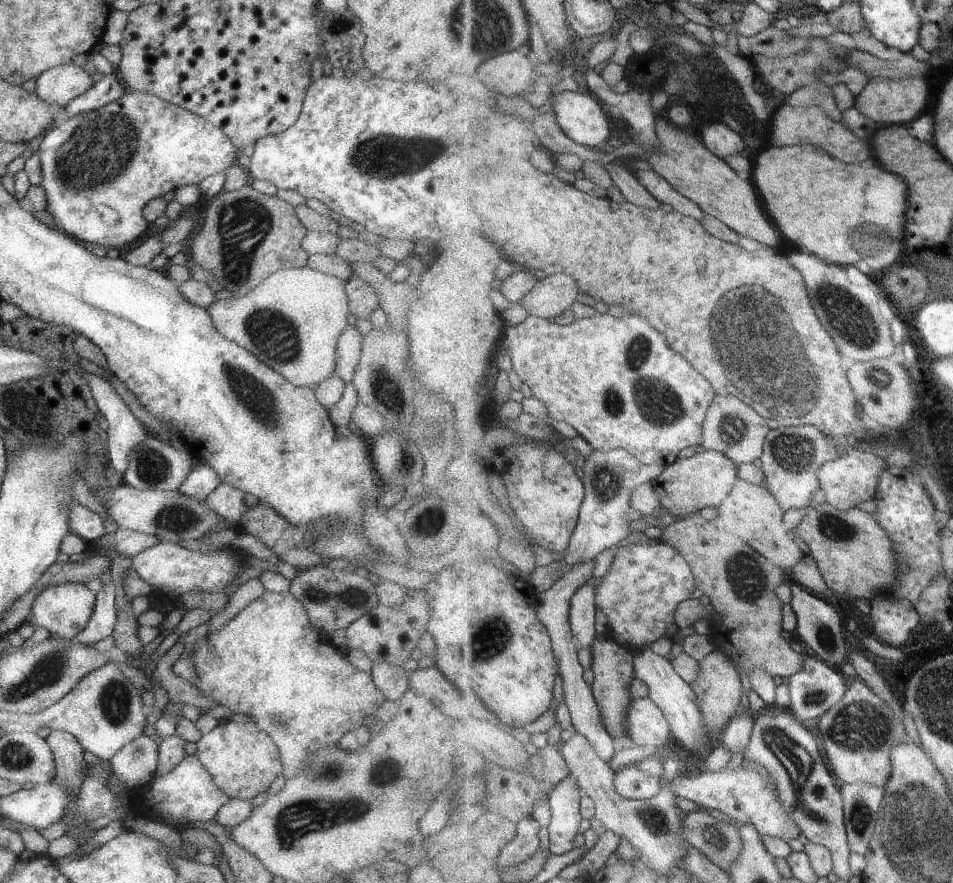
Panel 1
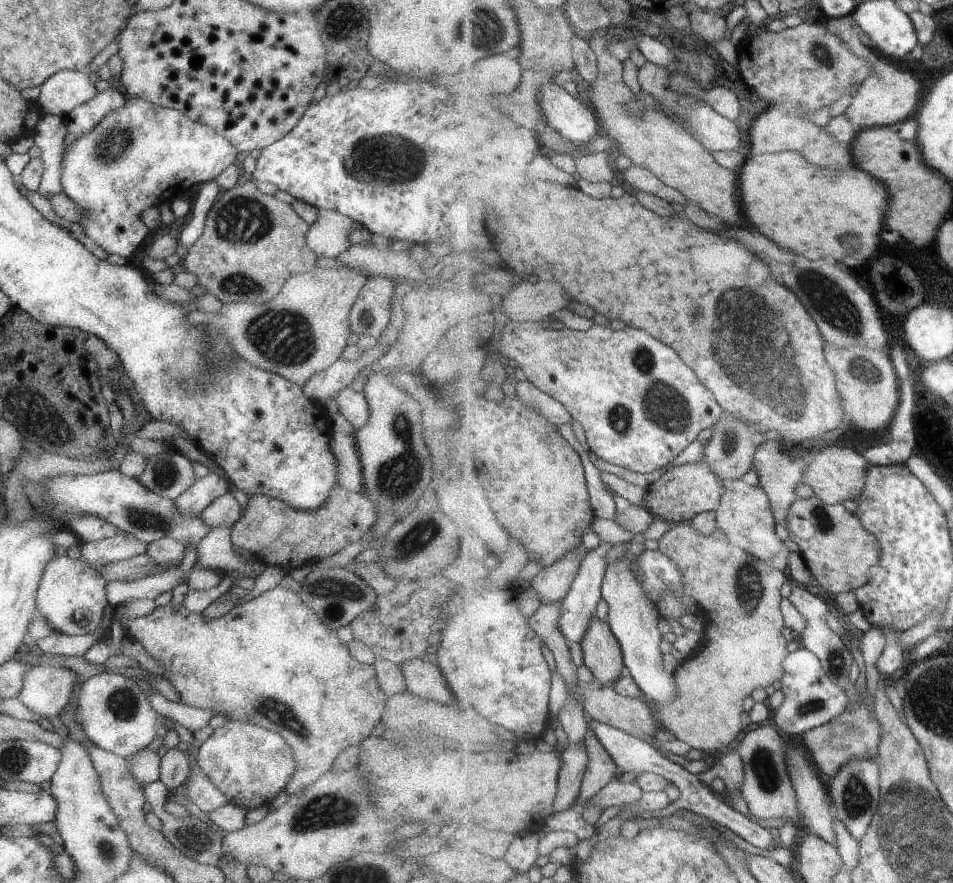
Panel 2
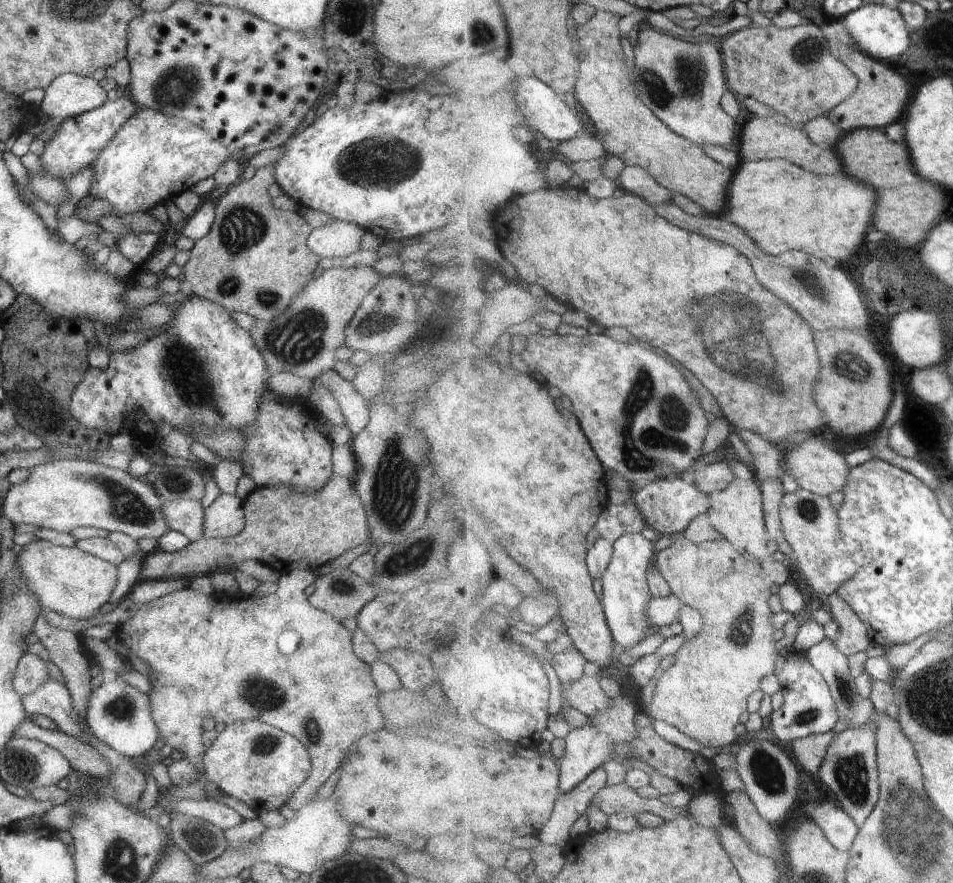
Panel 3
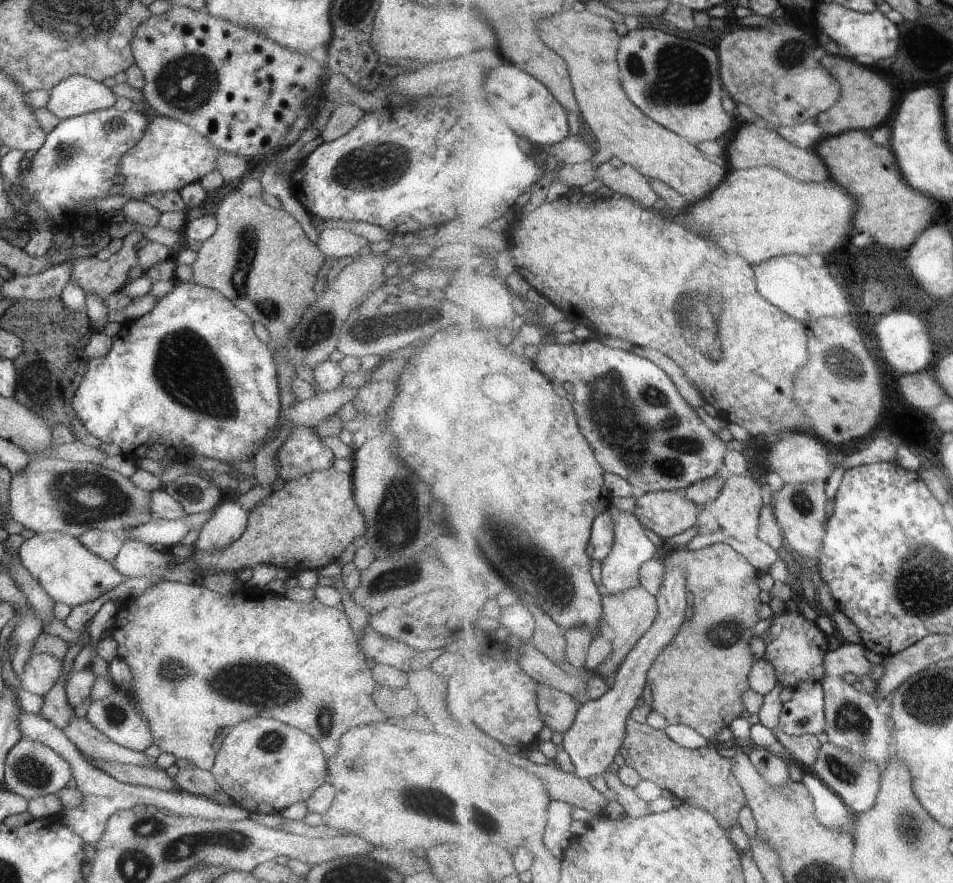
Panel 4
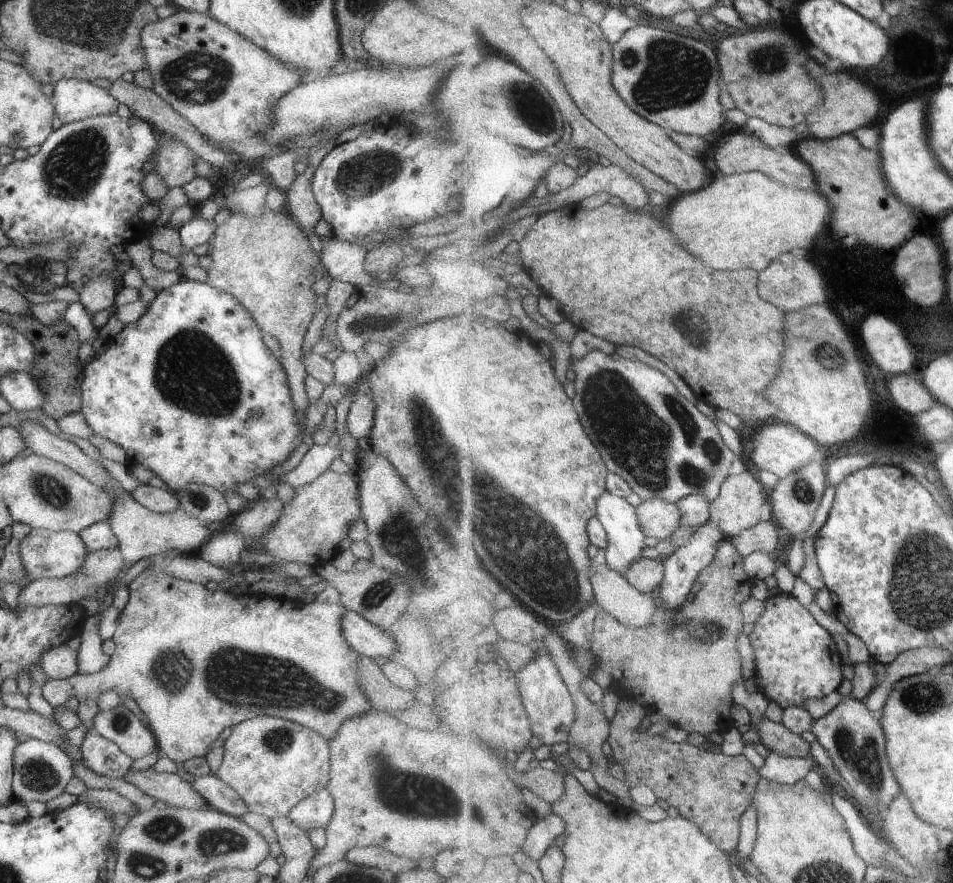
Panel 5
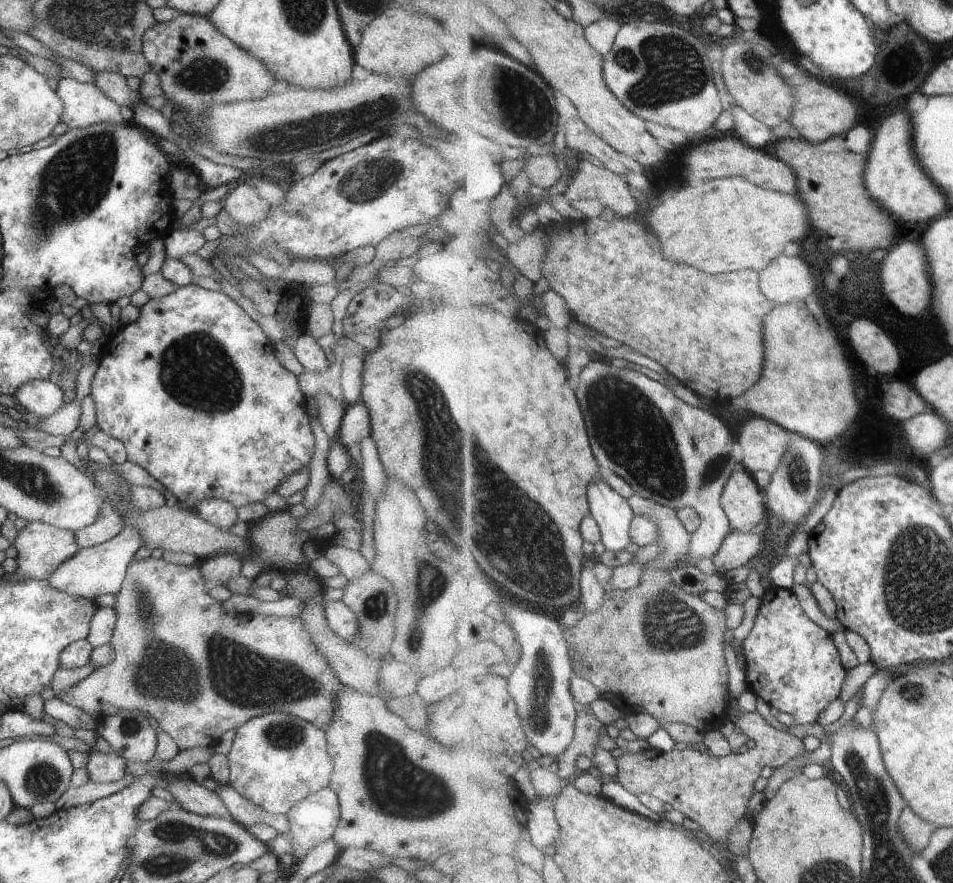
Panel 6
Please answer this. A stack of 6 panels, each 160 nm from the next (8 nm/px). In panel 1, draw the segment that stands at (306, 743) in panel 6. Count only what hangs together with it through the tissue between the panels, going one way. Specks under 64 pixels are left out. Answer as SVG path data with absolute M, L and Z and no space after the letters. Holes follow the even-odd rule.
M218 722L213 730L199 737L193 755L210 774L213 784L229 799L250 801L256 794L265 792L277 774L282 772L277 747L269 735L253 722Z

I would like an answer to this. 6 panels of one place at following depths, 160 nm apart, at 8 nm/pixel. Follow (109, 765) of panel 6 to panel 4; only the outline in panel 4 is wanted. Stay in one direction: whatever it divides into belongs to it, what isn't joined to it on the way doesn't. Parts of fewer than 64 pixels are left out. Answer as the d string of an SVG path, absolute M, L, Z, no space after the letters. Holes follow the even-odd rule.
M74 716L62 731L86 759L159 769L154 764L155 760L148 759L145 753L115 744L87 719Z

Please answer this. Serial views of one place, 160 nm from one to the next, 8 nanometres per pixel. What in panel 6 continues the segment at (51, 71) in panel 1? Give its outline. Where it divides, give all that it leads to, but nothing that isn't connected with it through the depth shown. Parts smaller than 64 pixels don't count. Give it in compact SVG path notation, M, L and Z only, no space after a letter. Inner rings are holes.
M70 75L62 77L54 91L63 104L60 122L69 129L91 124L124 124L120 107L93 84L81 84Z

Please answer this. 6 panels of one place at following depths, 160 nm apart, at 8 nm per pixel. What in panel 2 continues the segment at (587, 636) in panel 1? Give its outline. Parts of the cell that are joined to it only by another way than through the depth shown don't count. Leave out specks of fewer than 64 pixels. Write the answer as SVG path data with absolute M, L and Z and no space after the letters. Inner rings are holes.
M602 542L596 549L585 552L579 572L572 584L569 594L562 600L562 609L558 622L568 642L580 643L585 636L591 619L597 614L597 604L602 598L602 584L608 568L608 554L614 547L611 543Z

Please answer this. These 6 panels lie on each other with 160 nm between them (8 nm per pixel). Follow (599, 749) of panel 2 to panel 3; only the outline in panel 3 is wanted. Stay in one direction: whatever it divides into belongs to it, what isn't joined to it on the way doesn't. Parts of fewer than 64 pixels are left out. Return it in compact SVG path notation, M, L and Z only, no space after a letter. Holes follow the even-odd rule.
M599 767L595 772L592 772L576 789L571 792L563 793L559 800L555 803L553 814L546 822L545 826L541 828L538 838L546 845L557 845L561 848L567 844L567 840L571 838L571 828L573 824L586 814L587 808L592 806L592 800L600 790L603 790L608 785L608 774L604 767Z

